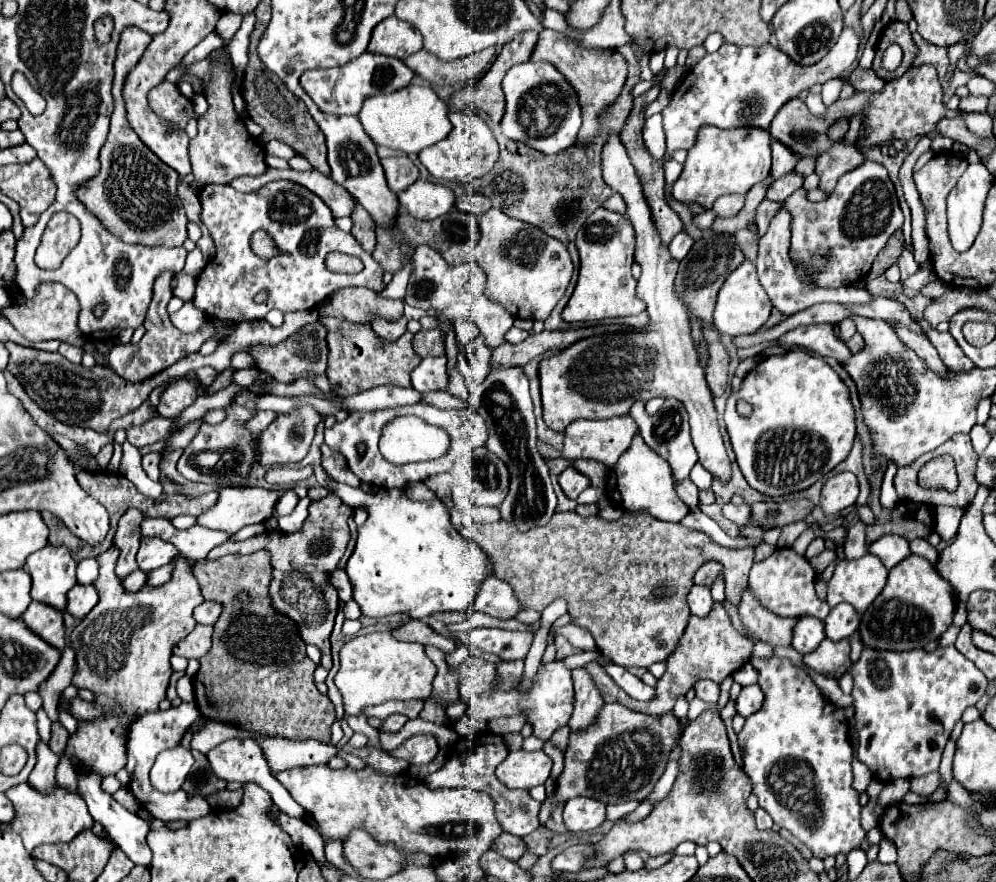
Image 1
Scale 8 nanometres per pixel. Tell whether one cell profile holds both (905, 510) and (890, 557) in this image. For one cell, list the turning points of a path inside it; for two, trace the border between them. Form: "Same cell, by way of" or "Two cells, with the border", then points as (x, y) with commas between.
Two cells, with the border (868, 545), (873, 545), (875, 540), (889, 534), (903, 536), (903, 538), (910, 541)

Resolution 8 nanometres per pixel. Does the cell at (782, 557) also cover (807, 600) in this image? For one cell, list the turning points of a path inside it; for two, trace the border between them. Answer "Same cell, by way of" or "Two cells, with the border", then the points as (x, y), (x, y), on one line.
Same cell, by way of (782, 589)

